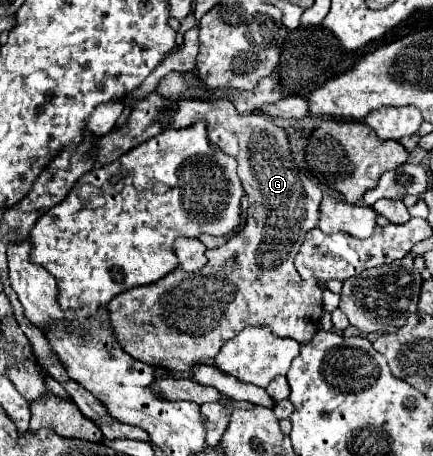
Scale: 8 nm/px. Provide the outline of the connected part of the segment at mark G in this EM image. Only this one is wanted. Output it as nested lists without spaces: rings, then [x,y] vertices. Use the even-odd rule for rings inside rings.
[[[181,99],[177,113],[173,115],[171,127],[183,129],[199,119],[207,121],[209,141],[213,141],[223,153],[235,157],[239,163],[237,173],[249,197],[245,227],[239,229],[225,245],[207,249],[205,252],[207,265],[201,267],[199,271],[185,273],[181,269],[175,269],[155,283],[133,287],[129,291],[119,293],[107,305],[109,313],[113,315],[113,327],[117,327],[115,337],[119,339],[121,347],[131,357],[147,365],[157,363],[159,367],[167,367],[173,371],[185,371],[199,359],[215,357],[229,339],[233,339],[249,325],[269,325],[279,337],[289,337],[295,339],[297,343],[307,343],[319,329],[319,317],[323,311],[321,283],[317,279],[303,281],[293,267],[295,255],[301,247],[299,241],[307,235],[309,229],[317,227],[319,223],[319,207],[323,191],[295,167],[285,131],[279,129],[273,121],[265,119],[263,115],[239,115],[229,99],[215,101]]]

